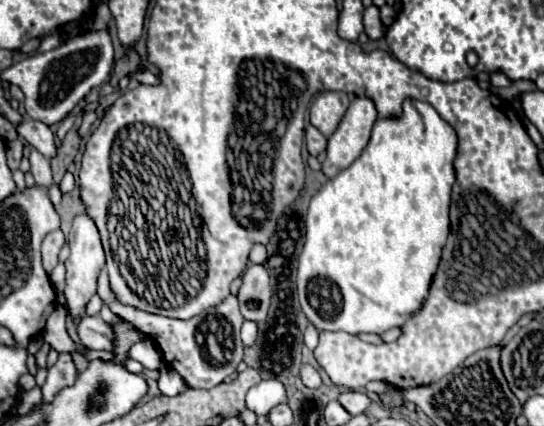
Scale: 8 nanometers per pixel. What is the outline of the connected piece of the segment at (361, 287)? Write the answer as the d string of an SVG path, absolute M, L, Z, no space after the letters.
M404 99L402 115L378 119L374 123L372 137L370 137L366 149L362 151L362 155L348 169L340 171L334 179L328 179L320 187L320 191L310 201L308 219L306 219L306 243L300 253L300 265L298 265L300 305L312 325L316 325L318 329L324 329L324 331L346 331L352 335L356 335L356 333L382 333L386 329L400 327L404 321L408 321L422 307L422 303L428 295L428 289L430 289L430 281L436 273L436 267L438 267L438 261L442 255L442 247L444 247L448 231L450 231L448 209L450 209L450 199L452 199L450 197L452 183L456 181L456 169L454 169L456 151L458 151L458 139L456 139L456 131L452 131L452 125L444 123L444 119L440 119L440 115L436 113L436 109L430 103L418 101L418 99Z

